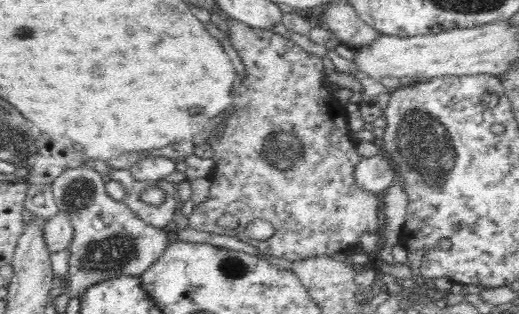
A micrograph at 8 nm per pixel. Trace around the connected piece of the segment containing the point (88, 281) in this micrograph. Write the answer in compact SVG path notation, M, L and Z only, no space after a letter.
M85 166L67 168L51 184L59 213L66 214L74 227L74 238L68 246L72 296L80 296L89 286L120 275L138 277L164 254L170 233L142 222L123 201L111 198L98 171Z

